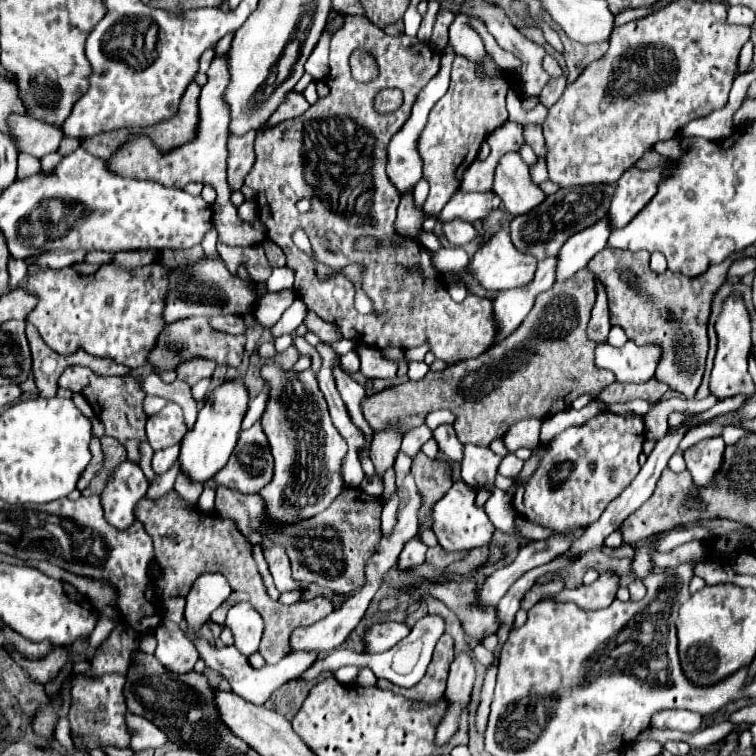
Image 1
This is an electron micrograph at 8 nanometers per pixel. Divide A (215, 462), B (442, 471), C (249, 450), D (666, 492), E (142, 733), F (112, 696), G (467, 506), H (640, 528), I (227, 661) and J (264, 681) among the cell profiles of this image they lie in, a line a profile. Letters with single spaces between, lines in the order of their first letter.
A
B
C
D H
E
F
G
I J

